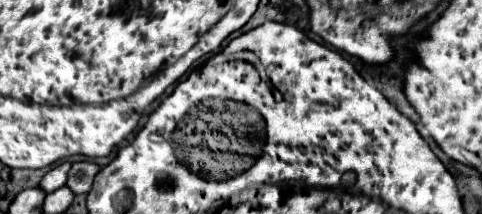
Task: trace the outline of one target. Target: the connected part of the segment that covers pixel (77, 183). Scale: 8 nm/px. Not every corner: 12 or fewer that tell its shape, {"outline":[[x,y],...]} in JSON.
{"outline":[[74,162],[66,186],[74,194],[92,188],[100,168],[92,162]]}

